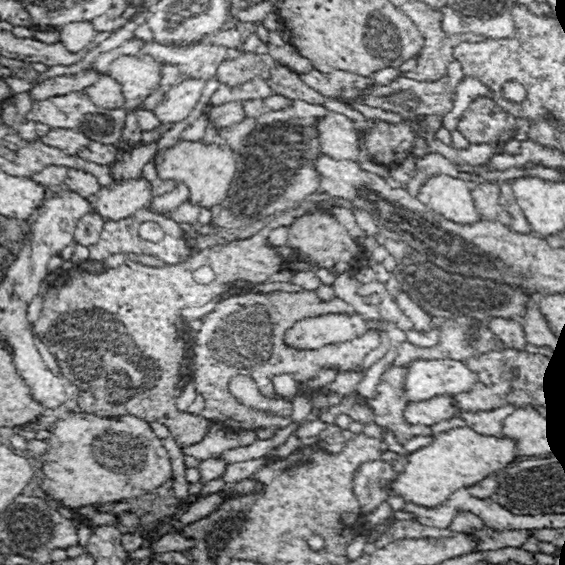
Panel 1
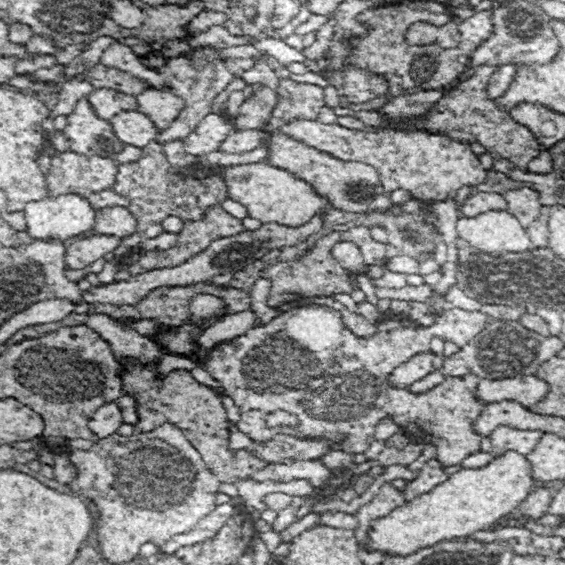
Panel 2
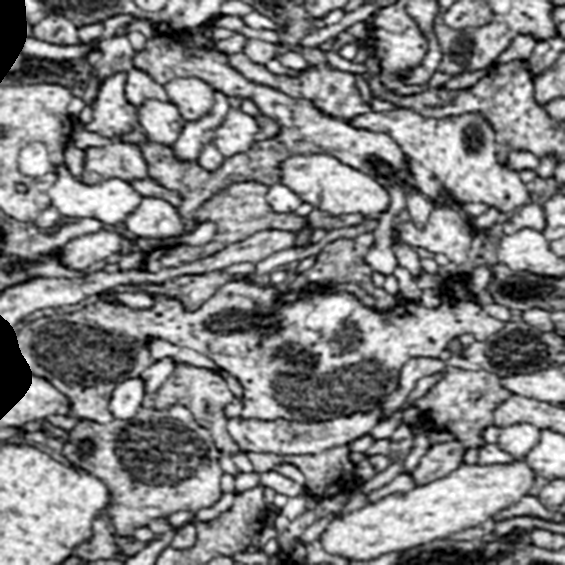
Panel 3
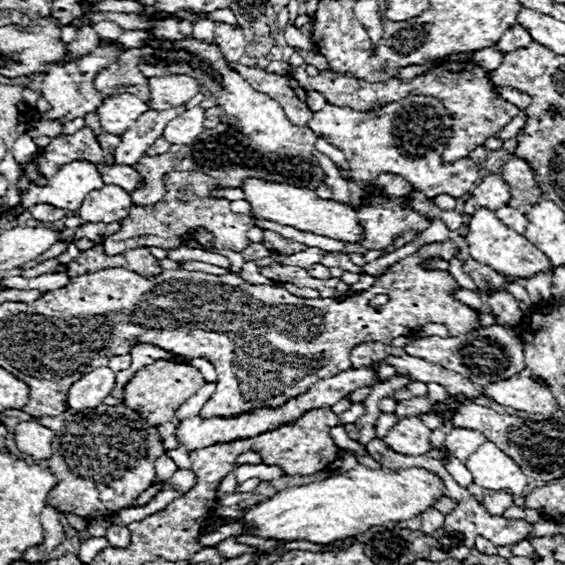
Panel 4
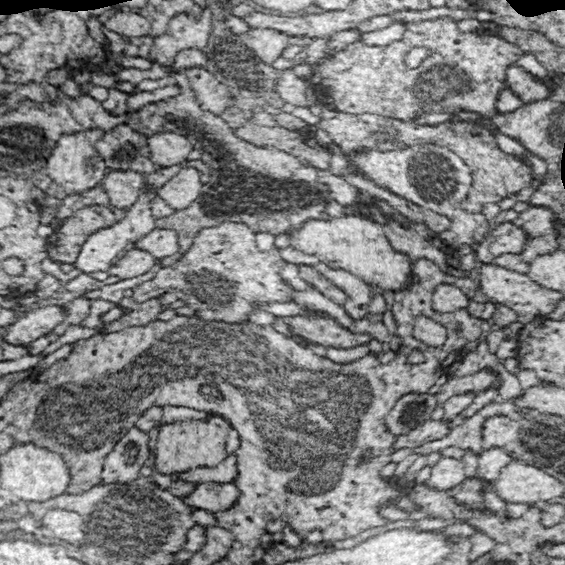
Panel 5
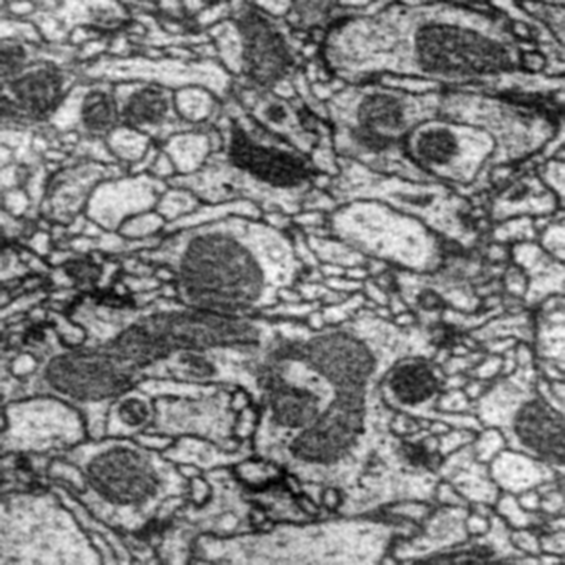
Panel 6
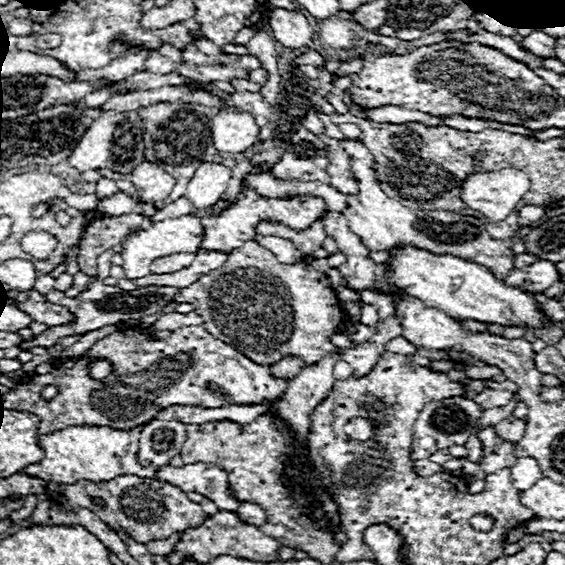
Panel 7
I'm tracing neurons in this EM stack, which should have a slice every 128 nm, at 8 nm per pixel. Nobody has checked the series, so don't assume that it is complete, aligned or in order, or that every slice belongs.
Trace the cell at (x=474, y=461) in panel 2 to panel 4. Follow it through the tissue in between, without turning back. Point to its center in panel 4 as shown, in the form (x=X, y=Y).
(x=458, y=470)

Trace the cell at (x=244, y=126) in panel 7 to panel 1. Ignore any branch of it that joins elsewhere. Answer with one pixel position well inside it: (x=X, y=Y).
(x=140, y=77)

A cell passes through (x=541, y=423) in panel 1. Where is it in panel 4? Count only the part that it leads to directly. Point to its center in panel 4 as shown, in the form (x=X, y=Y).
(x=491, y=468)

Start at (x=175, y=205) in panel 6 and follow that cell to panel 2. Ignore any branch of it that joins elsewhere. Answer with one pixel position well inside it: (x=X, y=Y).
(x=98, y=201)

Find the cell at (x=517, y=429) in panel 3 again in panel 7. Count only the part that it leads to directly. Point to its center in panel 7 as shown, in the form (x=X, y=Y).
(x=525, y=474)

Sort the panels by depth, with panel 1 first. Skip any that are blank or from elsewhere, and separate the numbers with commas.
1, 2, 3, 4, 5, 6, 7

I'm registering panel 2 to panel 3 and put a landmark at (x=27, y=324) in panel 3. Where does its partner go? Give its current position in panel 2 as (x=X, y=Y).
(x=8, y=346)

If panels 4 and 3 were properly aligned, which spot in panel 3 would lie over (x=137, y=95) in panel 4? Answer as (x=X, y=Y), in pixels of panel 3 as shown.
(x=169, y=105)

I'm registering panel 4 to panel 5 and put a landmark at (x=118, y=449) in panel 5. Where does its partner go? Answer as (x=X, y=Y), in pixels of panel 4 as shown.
(x=88, y=379)

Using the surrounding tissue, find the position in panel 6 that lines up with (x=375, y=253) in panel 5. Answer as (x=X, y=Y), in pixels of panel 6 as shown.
(x=372, y=226)

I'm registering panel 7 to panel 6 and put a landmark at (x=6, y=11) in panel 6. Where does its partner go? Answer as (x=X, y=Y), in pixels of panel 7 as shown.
(x=36, y=41)

